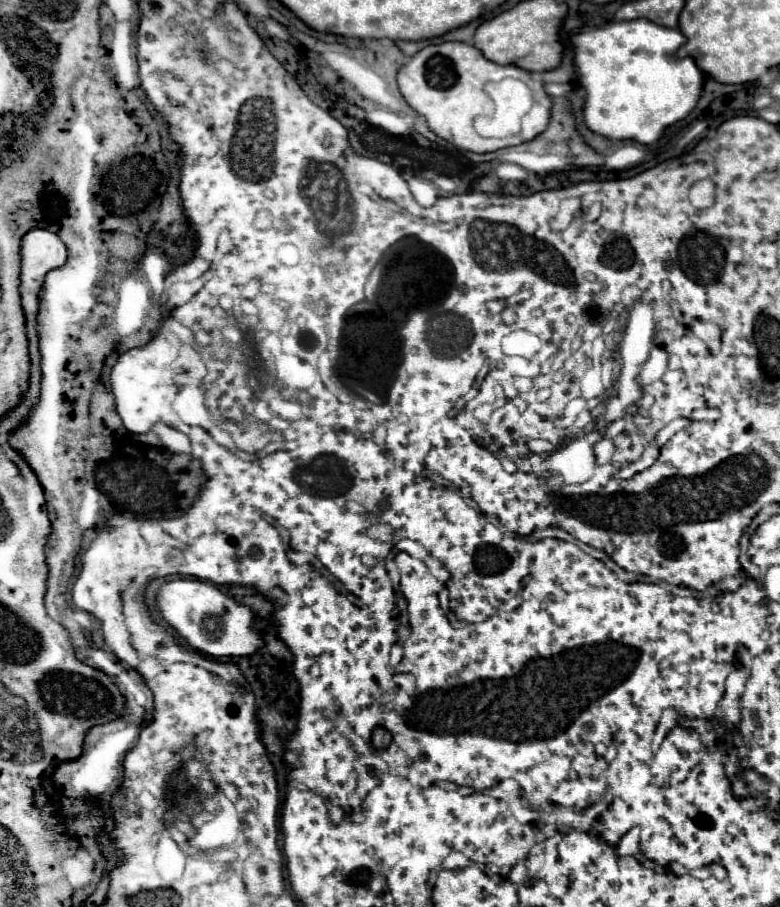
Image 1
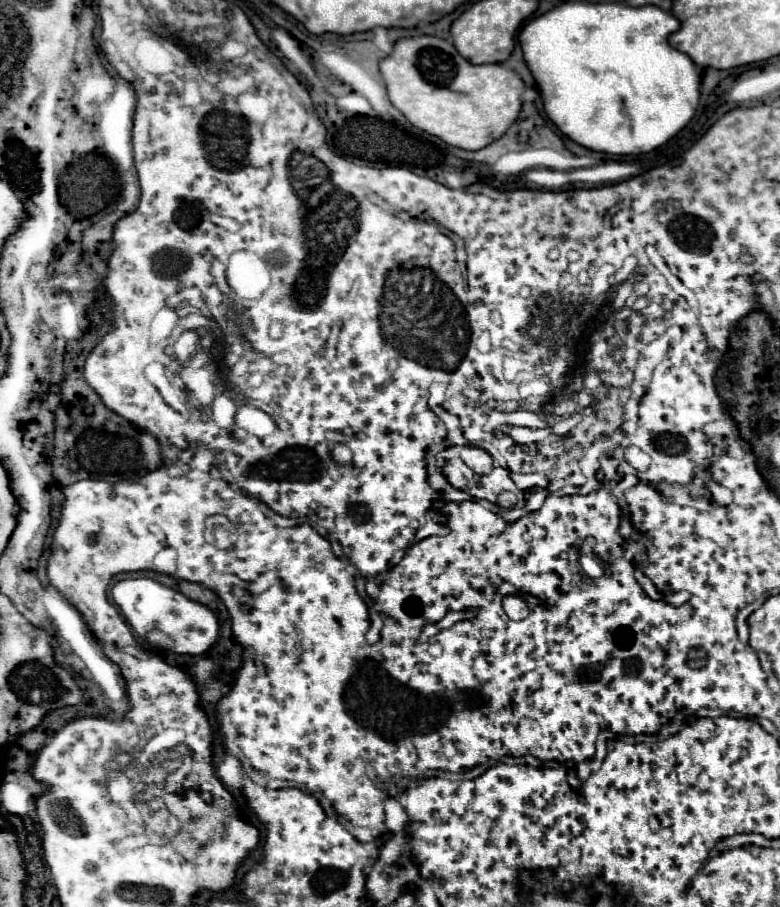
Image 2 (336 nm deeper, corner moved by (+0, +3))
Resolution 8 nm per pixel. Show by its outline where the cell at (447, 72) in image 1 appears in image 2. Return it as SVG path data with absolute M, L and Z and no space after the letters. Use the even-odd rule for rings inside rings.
M417 36L397 40L393 52L381 62L391 104L419 130L463 148L481 150L499 140L519 118L525 84L519 74L501 64L469 64L449 40Z

